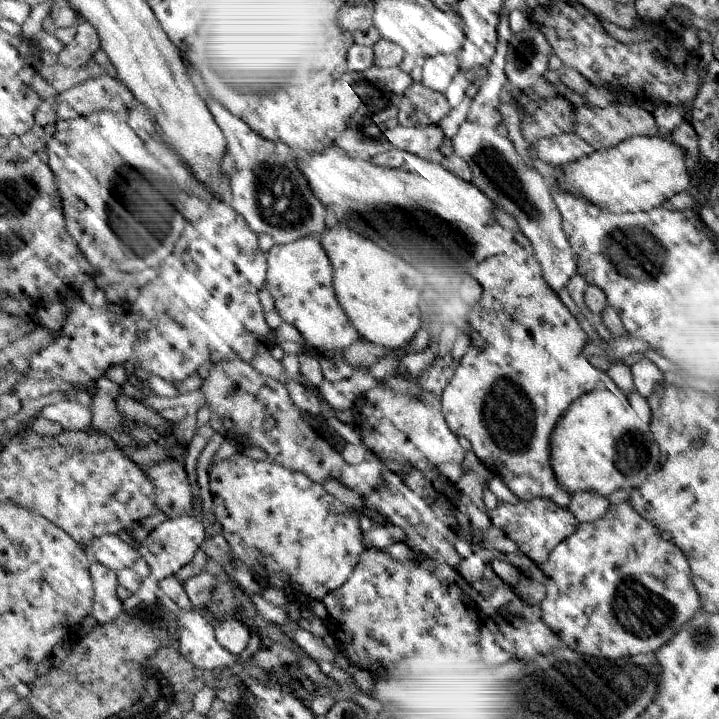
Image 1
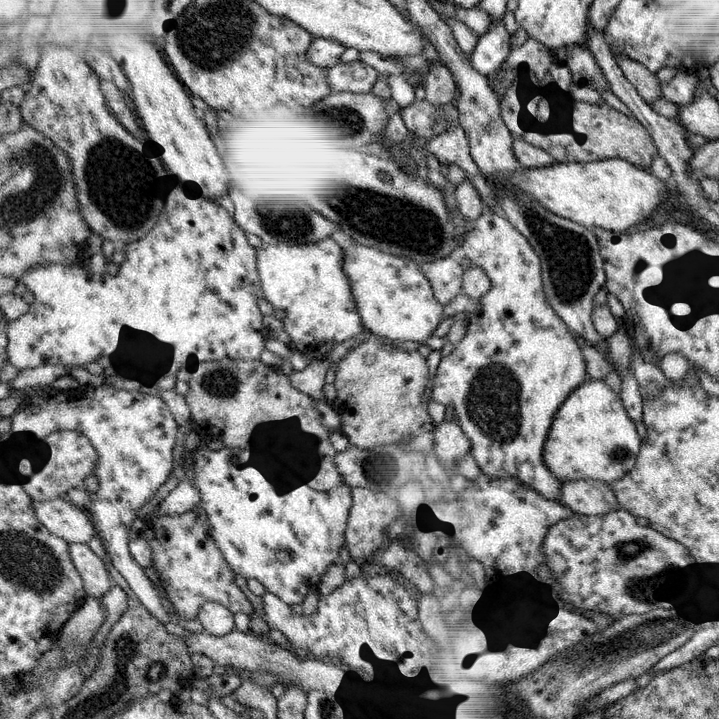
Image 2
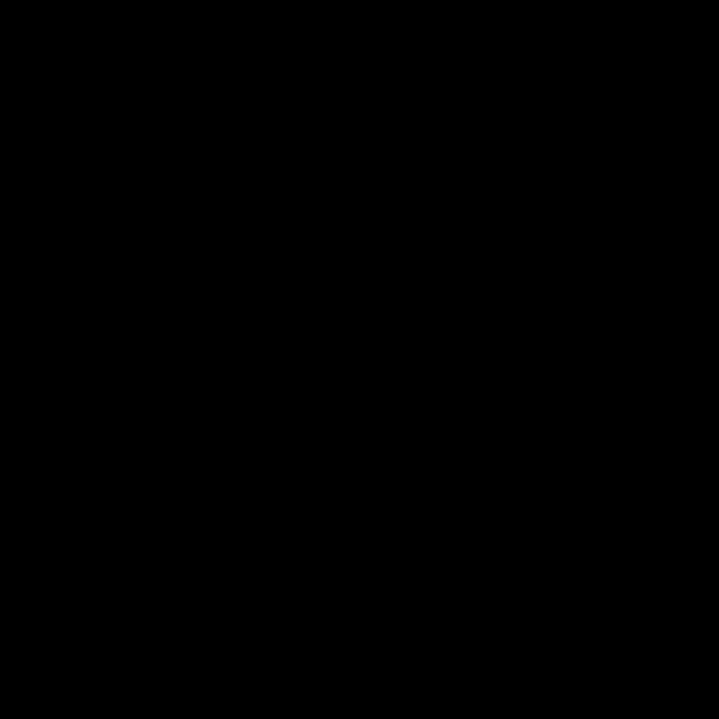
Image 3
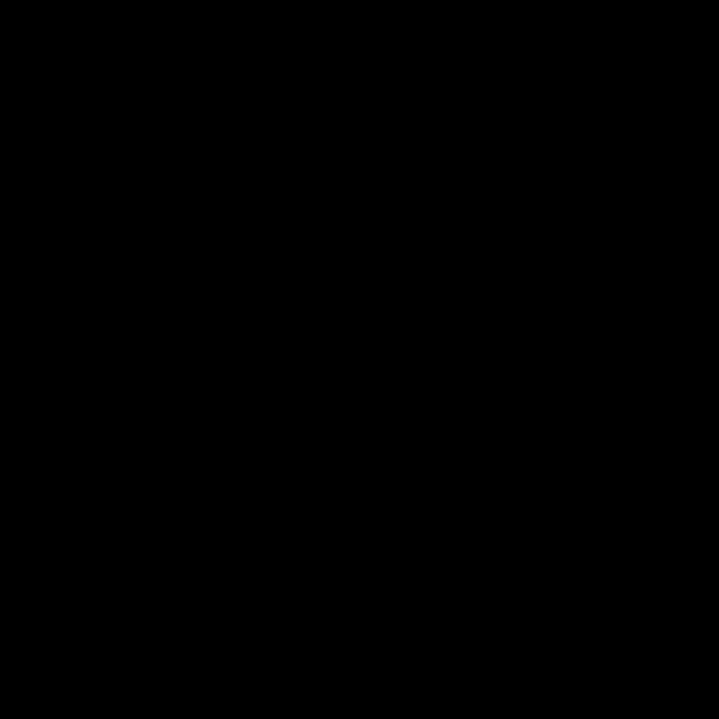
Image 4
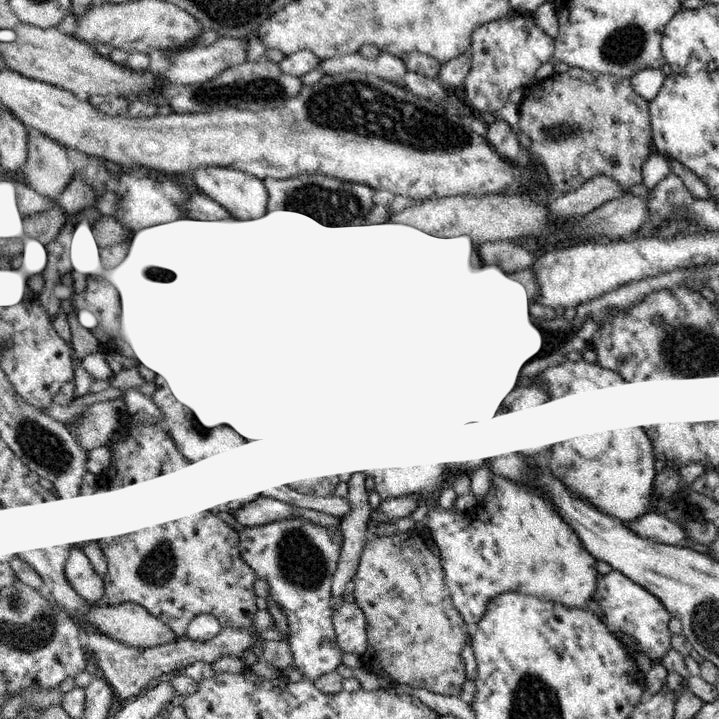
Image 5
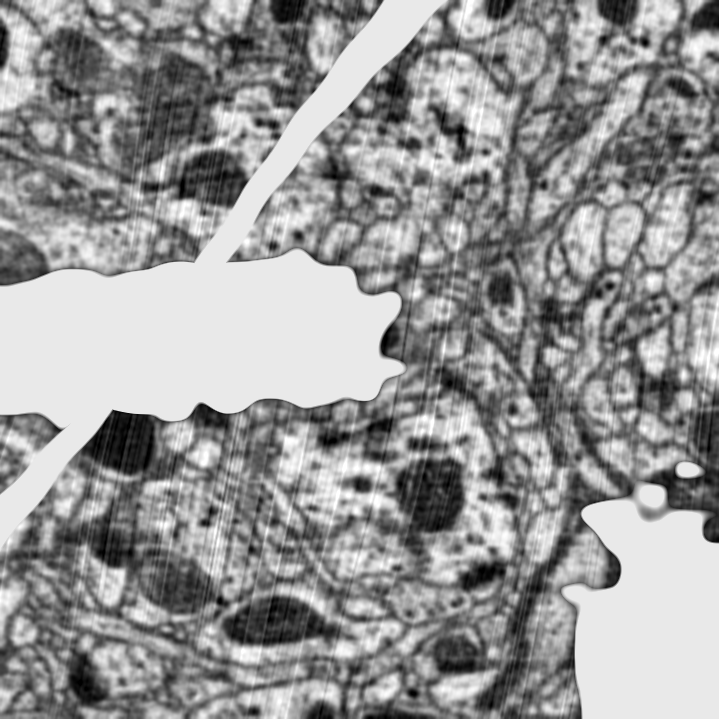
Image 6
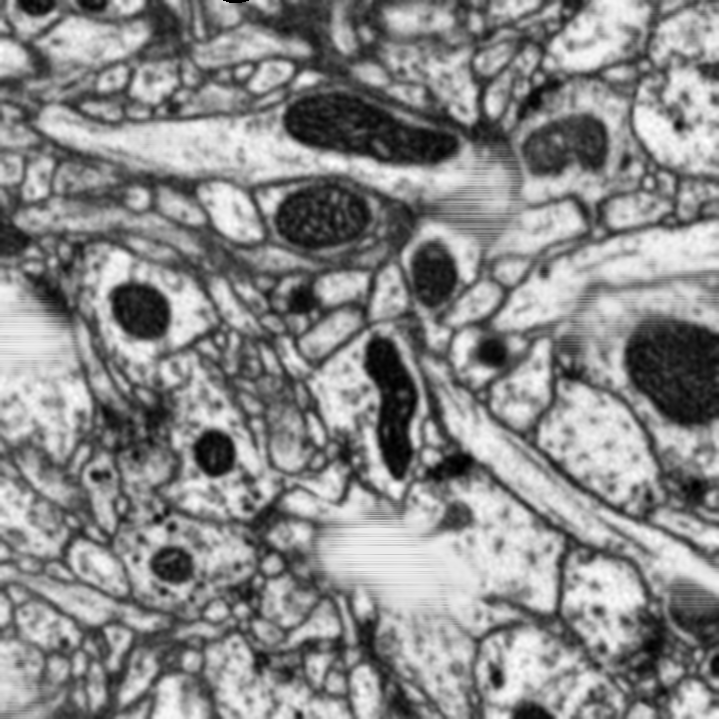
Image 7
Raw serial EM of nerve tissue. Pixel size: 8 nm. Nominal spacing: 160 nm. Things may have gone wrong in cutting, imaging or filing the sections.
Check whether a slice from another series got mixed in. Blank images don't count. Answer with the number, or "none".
6

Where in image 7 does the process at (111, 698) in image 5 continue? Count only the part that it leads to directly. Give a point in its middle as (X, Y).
(121, 639)

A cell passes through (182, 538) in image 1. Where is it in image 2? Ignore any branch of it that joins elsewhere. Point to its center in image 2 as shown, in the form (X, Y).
(186, 497)

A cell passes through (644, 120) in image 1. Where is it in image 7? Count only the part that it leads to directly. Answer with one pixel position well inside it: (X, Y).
(580, 137)

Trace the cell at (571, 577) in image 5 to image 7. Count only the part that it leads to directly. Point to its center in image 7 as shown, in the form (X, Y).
(471, 540)

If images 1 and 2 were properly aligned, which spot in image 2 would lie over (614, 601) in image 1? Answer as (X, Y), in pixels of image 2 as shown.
(609, 577)

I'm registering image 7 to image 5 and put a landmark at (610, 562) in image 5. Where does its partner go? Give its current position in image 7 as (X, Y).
(582, 545)

